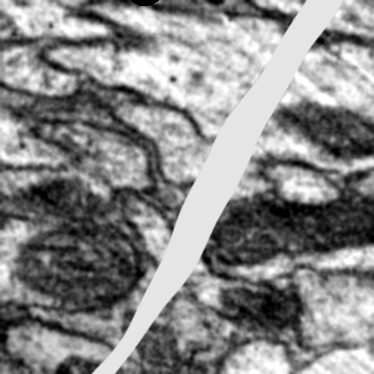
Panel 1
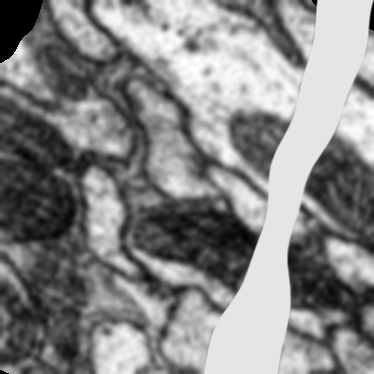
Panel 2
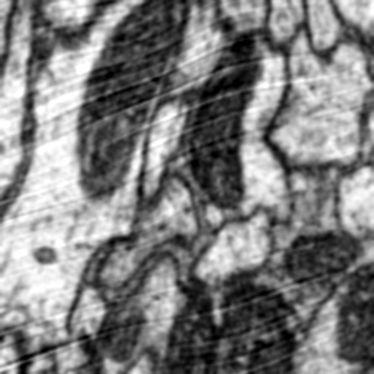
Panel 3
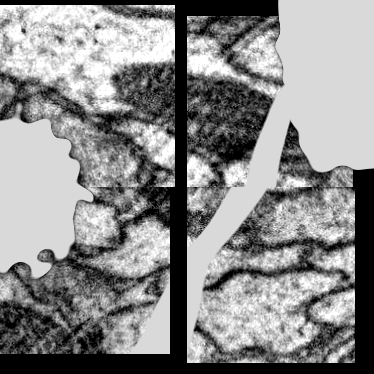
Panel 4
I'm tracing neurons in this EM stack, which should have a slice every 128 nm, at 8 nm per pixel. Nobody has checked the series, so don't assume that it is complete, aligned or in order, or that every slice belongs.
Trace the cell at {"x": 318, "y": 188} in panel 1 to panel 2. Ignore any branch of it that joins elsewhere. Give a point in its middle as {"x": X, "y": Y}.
{"x": 257, "y": 214}

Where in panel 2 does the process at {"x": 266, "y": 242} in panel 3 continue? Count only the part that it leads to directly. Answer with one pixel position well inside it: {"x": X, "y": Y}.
{"x": 105, "y": 214}

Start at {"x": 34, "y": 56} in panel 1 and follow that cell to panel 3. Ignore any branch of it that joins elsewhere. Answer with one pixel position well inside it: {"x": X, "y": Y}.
{"x": 89, "y": 314}

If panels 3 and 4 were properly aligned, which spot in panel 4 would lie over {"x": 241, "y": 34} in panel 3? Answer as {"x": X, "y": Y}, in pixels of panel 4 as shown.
{"x": 336, "y": 214}

